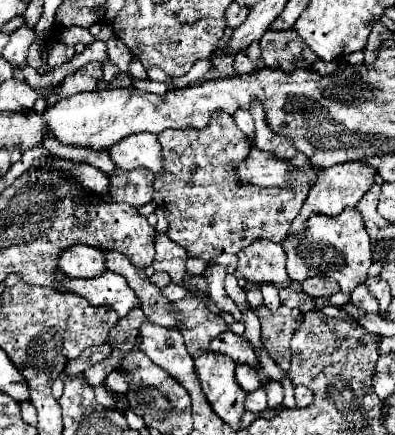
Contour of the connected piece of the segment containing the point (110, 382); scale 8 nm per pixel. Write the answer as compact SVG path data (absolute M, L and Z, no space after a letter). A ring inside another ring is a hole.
M111 371L109 375L107 375L107 379L105 379L105 385L107 385L107 389L111 389L111 391L115 391L115 393L127 393L127 387L129 387L129 377L125 375L125 371L121 373L121 371Z

